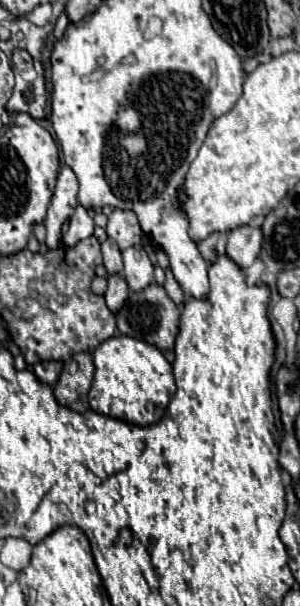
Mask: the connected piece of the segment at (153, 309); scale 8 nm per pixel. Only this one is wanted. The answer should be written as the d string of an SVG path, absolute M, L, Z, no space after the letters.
M152 282L148 288L140 290L140 292L130 292L128 300L124 302L124 306L116 314L120 334L144 340L148 344L158 346L160 350L168 350L168 348L174 346L176 328L178 328L178 316L180 316L180 308L166 294L164 286L160 286L156 282Z

